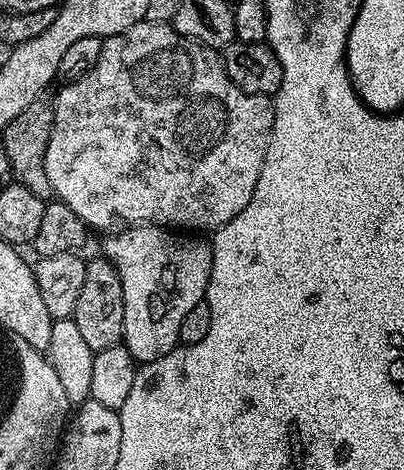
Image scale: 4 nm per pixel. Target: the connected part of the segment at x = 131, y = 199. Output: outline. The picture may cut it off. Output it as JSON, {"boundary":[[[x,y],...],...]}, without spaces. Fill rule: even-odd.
{"boundary":[[[144,18],[138,24],[129,26],[127,32],[106,37],[103,40],[101,58],[97,58],[97,66],[93,66],[93,70],[89,70],[89,74],[85,74],[80,80],[63,84],[60,89],[60,92],[53,96],[55,117],[49,146],[45,150],[45,174],[49,174],[49,186],[54,199],[69,206],[69,210],[73,210],[77,218],[85,221],[88,229],[115,230],[120,226],[158,224],[171,230],[211,234],[216,228],[225,226],[233,218],[237,218],[237,214],[241,214],[241,210],[249,206],[249,198],[253,198],[253,190],[257,186],[257,178],[261,178],[265,154],[269,150],[275,121],[275,105],[271,96],[249,94],[237,87],[229,78],[223,65],[223,57],[216,49],[207,48],[204,44],[198,44],[196,40],[186,40],[184,36],[177,35],[170,23],[158,24]]]}

